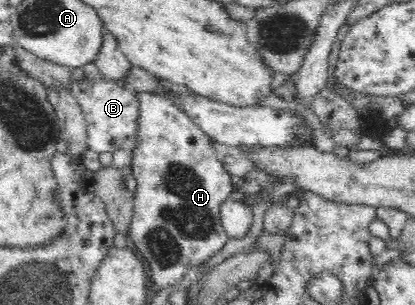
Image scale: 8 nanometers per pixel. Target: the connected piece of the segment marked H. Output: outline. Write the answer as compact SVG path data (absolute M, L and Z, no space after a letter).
M140 90L135 92L135 96L138 100L138 117L135 119L136 141L130 149L132 159L129 169L136 179L136 189L132 194L133 216L127 239L136 258L148 267L147 277L154 285L164 289L177 284L188 269L208 262L214 253L226 245L229 237L221 225L220 211L237 187L230 182L231 174L216 157L202 128L190 119L184 109L176 105L176 101L150 90Z

